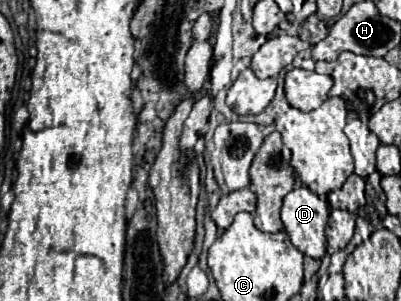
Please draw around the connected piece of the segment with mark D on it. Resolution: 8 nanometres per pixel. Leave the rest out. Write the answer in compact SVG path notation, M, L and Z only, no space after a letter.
M300 186L286 194L282 222L292 244L306 256L320 260L326 254L324 228L330 210L310 188Z

